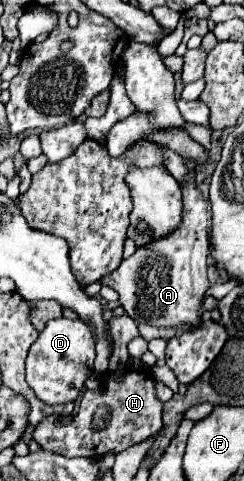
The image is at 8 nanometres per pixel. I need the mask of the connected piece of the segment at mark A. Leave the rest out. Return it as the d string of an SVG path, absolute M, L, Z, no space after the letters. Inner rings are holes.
M186 160L186 164L190 168L190 184L182 186L182 192L184 192L182 226L174 234L136 250L130 258L122 260L122 264L114 272L110 272L108 276L100 280L102 284L112 286L120 294L120 304L124 306L126 314L142 324L152 324L152 326L176 326L176 324L196 326L200 324L200 304L208 290L206 268L208 268L208 248L210 248L210 236L208 236L210 212L208 212L208 204L204 202L204 198L200 196L194 184L194 164L190 160Z

